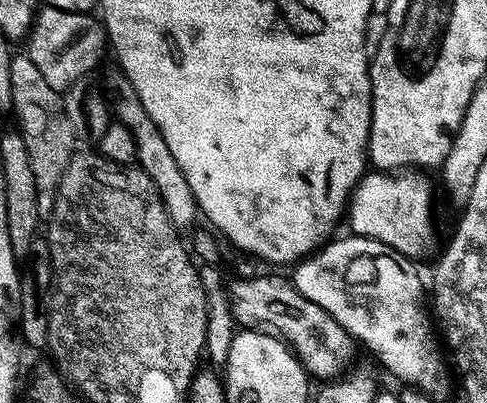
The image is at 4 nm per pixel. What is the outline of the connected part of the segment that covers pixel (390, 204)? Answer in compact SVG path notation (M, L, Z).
M368 172L356 185L346 207L346 226L358 237L373 238L388 245L405 257L416 260L432 246L436 238L436 226L432 223L432 182L424 172Z

